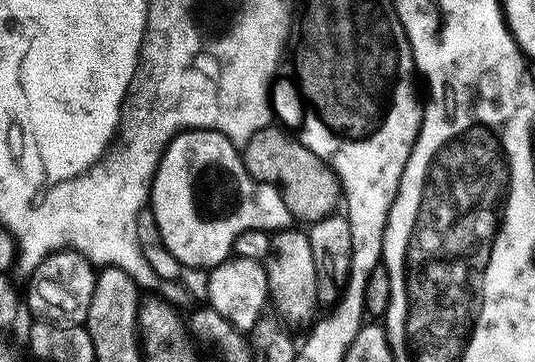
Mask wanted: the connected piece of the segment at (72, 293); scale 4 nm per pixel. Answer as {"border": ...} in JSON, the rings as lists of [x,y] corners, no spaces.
{"border":[[[61,251],[52,253],[27,278],[28,309],[33,318],[52,321],[55,325],[84,325],[94,295],[97,270],[81,253]]]}

